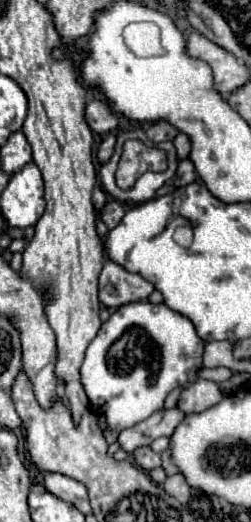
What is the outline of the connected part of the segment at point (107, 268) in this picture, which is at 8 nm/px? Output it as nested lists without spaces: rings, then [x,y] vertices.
[[[106,257],[100,273],[100,301],[106,307],[122,307],[126,303],[148,299],[154,285],[138,273],[126,271],[122,265]]]

